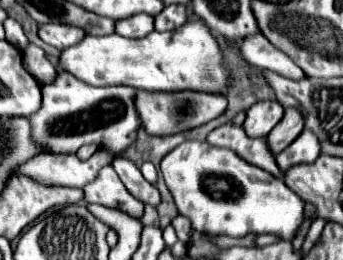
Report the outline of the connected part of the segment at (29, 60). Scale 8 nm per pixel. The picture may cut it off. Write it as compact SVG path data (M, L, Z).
M28 44L24 48L22 56L24 56L24 68L28 72L32 72L34 78L38 78L42 84L52 82L52 78L56 76L56 68L50 64L50 60L46 58L42 48L38 48L34 44Z

